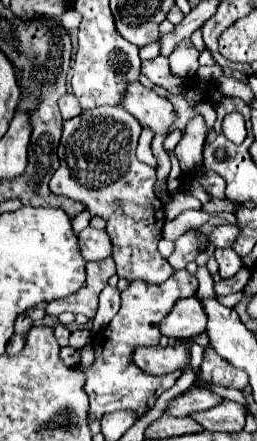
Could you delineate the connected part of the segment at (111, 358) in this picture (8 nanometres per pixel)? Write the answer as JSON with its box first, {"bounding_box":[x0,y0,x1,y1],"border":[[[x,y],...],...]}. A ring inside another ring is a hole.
{"bounding_box":[86,270,198,420],"border":[[[188,270],[174,272],[162,284],[148,284],[144,280],[134,280],[122,292],[122,306],[120,312],[112,318],[112,322],[94,336],[92,348],[96,360],[90,368],[86,368],[86,394],[90,398],[90,420],[100,420],[102,414],[115,410],[131,410],[138,416],[144,416],[162,392],[166,392],[178,378],[178,374],[164,374],[164,376],[150,376],[130,360],[130,352],[138,346],[158,345],[161,334],[158,324],[166,312],[174,306],[174,300],[182,296],[194,296],[198,288],[196,278]]]}

